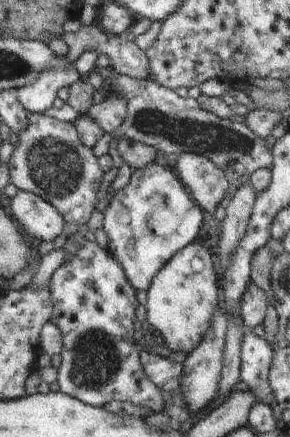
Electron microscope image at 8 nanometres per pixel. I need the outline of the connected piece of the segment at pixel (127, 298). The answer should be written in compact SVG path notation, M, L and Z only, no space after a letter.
M86 241L77 250L77 254L65 260L54 272L48 285L52 304L50 321L63 336L64 346L60 354L63 362L58 369L57 381L61 393L93 407L103 407L112 401L131 402L133 406L160 412L163 398L157 386L153 386L153 382L145 376L140 362L143 348L133 338L135 310L138 306L136 291L129 285L121 266L112 254L96 242Z

